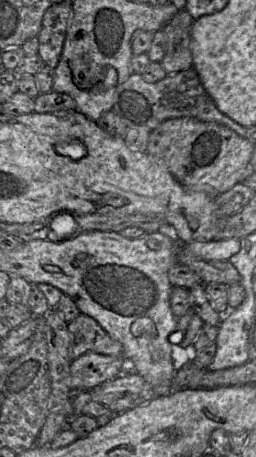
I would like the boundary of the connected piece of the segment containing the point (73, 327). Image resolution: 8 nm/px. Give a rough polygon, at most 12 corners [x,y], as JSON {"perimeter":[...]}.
{"perimeter":[[92,317],[68,323],[70,359],[124,358],[123,345]]}

